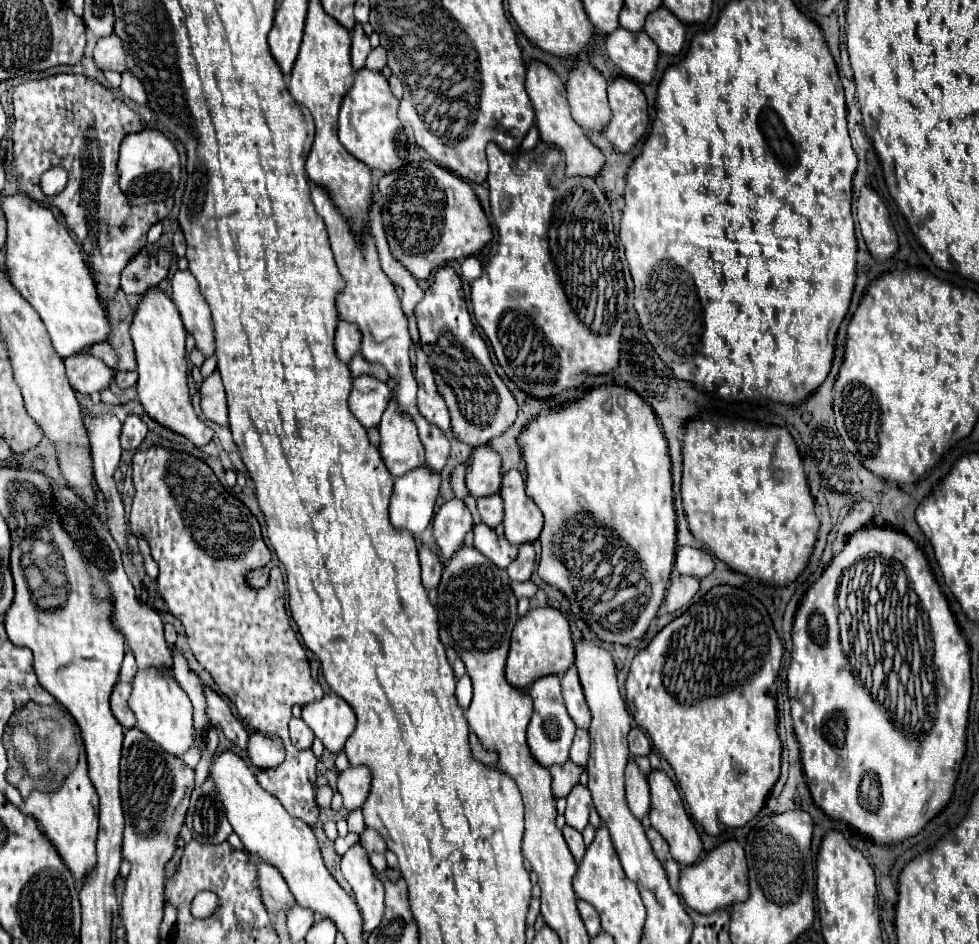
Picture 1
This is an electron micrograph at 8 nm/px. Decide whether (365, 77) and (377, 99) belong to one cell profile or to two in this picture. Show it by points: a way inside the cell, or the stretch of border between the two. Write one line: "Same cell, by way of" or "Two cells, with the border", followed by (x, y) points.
Same cell, by way of (372, 88)

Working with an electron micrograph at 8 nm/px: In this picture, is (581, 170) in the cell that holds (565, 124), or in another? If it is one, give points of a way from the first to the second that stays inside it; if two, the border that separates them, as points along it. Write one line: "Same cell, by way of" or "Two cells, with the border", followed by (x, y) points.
Same cell, by way of (574, 147)

